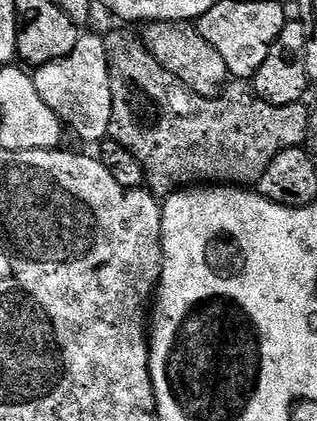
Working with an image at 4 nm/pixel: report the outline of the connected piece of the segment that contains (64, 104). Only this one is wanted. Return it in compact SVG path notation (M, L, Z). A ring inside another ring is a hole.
M81 33L78 44L74 52L70 52L70 56L39 67L31 75L31 80L42 104L46 104L46 108L50 108L50 112L56 114L57 119L67 129L69 126L82 141L100 142L103 138L109 137L112 97L108 75L108 53L101 35Z

